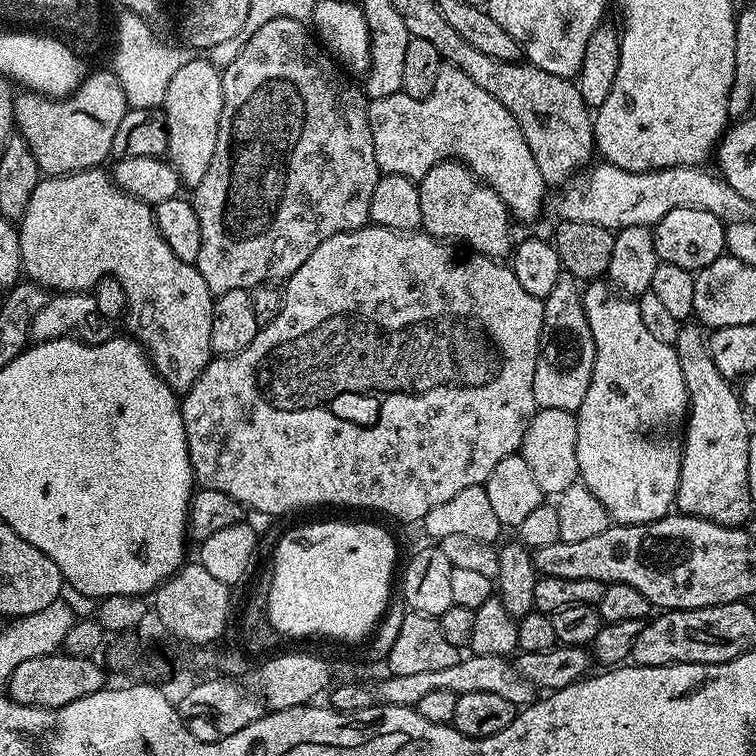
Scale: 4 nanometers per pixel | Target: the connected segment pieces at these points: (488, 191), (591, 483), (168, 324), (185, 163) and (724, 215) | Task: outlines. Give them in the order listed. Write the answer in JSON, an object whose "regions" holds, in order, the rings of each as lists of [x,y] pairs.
{"regions":[[[[444,160],[433,166],[418,183],[422,202],[420,228],[428,235],[459,242],[481,256],[504,258],[511,253],[513,221],[507,206],[492,186],[480,180],[467,165]]],[[[603,279],[593,280],[583,289],[584,313],[590,322],[590,334],[594,334],[594,374],[590,374],[590,386],[586,386],[586,398],[576,411],[578,426],[578,477],[590,494],[606,506],[609,517],[617,524],[649,524],[661,520],[673,511],[676,487],[680,481],[680,452],[654,436],[646,436],[659,428],[668,428],[685,419],[688,411],[688,387],[678,366],[675,347],[654,338],[642,323],[639,303],[621,294],[611,283]]],[[[103,167],[87,168],[65,176],[40,179],[38,186],[34,186],[30,206],[26,206],[26,214],[19,220],[18,227],[22,272],[31,283],[41,284],[59,294],[86,292],[111,278],[124,291],[127,331],[131,339],[147,352],[158,375],[177,394],[186,393],[190,386],[194,386],[198,374],[202,374],[202,370],[214,358],[210,346],[214,293],[206,286],[206,278],[202,278],[195,264],[182,262],[182,258],[178,258],[178,254],[166,246],[166,238],[162,238],[149,205],[126,194]]],[[[193,58],[170,78],[170,86],[166,86],[162,111],[166,118],[168,131],[168,150],[166,159],[178,174],[181,185],[185,189],[194,190],[202,182],[210,161],[214,159],[214,146],[218,146],[218,122],[222,118],[222,72],[207,58]]],[[[607,162],[599,163],[593,163],[587,169],[588,177],[584,177],[584,174],[577,174],[559,189],[560,197],[556,200],[556,212],[560,220],[594,222],[603,228],[619,230],[630,226],[642,226],[643,228],[655,226],[662,218],[666,218],[666,214],[670,214],[670,210],[679,208],[710,210],[710,214],[723,220],[725,225],[739,220],[747,220],[754,212],[754,206],[750,202],[746,202],[746,198],[742,198],[742,194],[738,194],[738,190],[734,190],[734,186],[727,184],[715,171],[707,172],[707,167],[704,166],[681,166],[659,168],[653,172],[631,172]]]]}

